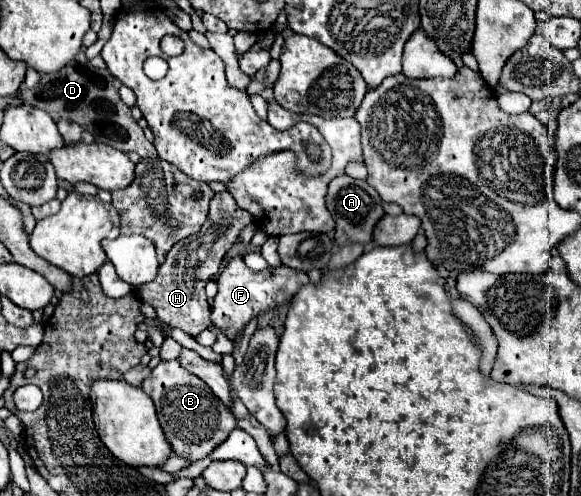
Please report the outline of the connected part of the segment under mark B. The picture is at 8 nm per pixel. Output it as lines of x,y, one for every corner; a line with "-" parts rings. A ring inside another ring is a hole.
178,360
160,362
142,382
142,388
154,400
160,426
172,452
188,462
206,458
236,428
236,418
230,408
222,406
214,392
200,378
184,370

